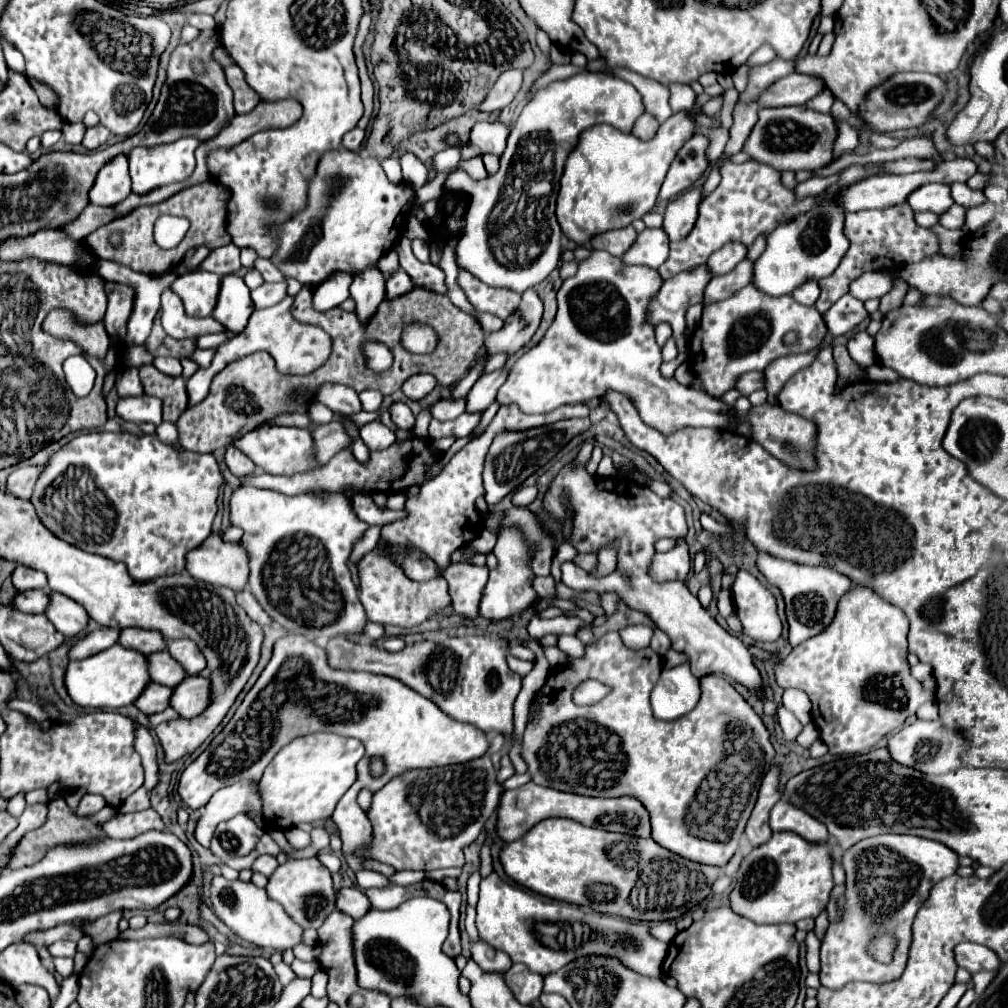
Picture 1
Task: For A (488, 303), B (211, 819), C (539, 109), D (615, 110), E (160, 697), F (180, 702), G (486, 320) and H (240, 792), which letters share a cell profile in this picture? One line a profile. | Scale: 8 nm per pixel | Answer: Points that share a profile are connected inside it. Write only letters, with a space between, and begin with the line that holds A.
A
B H
C D
E
F
G

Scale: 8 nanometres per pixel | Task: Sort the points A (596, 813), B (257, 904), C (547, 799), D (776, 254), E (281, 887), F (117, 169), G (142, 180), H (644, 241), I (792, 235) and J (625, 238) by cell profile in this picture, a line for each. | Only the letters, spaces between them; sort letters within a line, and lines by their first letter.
A C
B
D I
E
F
G
H
J

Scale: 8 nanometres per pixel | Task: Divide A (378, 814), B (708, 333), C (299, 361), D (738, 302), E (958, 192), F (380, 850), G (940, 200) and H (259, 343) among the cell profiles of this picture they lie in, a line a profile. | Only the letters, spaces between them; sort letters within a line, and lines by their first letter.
A F
B D
C H
E
G

